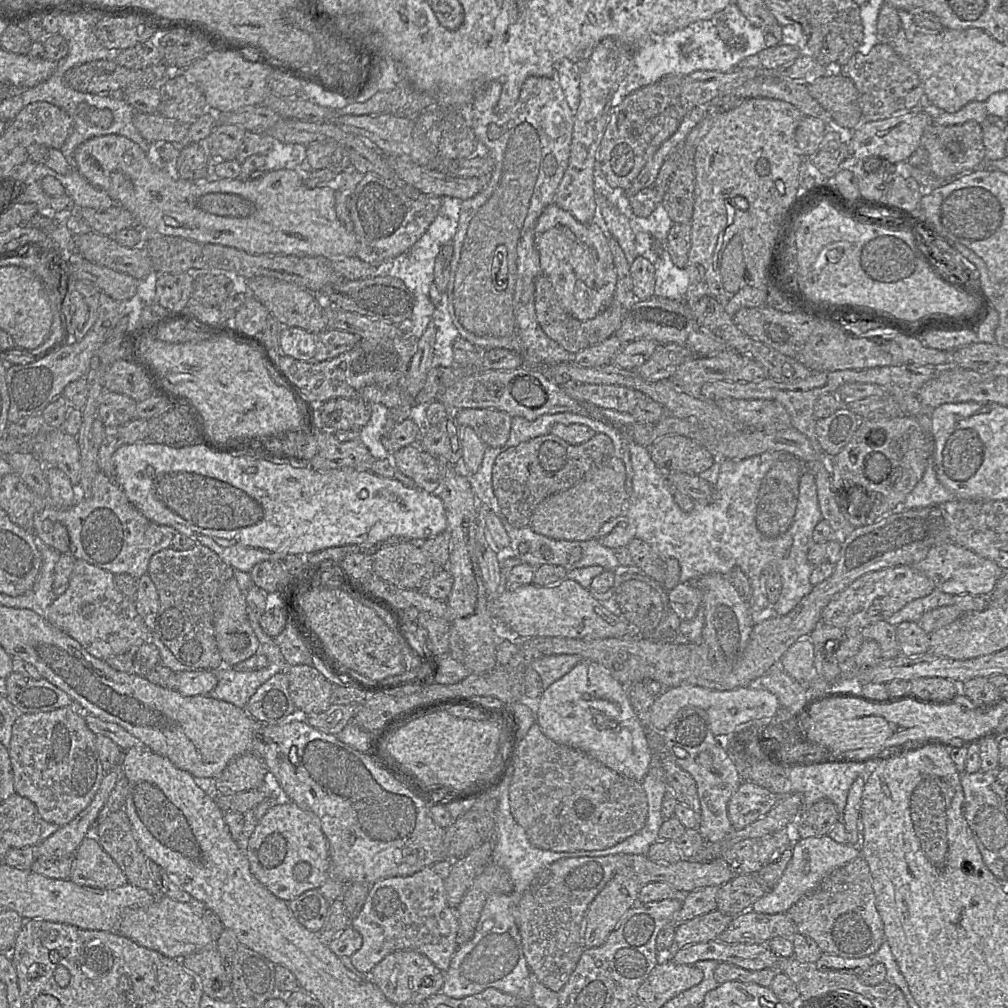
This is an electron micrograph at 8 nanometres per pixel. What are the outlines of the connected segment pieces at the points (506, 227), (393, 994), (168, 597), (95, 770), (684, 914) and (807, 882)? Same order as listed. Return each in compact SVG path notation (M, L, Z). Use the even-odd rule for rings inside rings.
M556 75L554 77L544 77L544 76L531 76L528 77L520 90L520 95L517 103L507 112L503 114L495 113L495 106L499 101L499 98L502 93L502 83L499 80L493 80L483 88L481 88L473 97L471 102L467 106L461 106L460 108L440 108L439 103L436 99L434 99L430 94L419 90L416 88L408 79L405 79L399 82L395 88L389 91L379 91L375 95L373 95L366 102L359 103L356 101L349 102L344 108L340 110L336 110L341 114L349 114L349 115L384 115L390 114L397 117L403 118L416 118L420 113L425 110L431 109L460 109L462 111L463 117L466 119L468 124L474 130L474 133L479 142L482 142L484 146L488 150L488 154L493 160L494 166L491 174L487 177L487 183L472 198L462 200L460 217L458 222L458 228L456 230L455 236L452 240L453 243L453 257L450 265L450 278L446 290L447 299L448 299L448 311L451 316L451 319L459 332L459 336L464 338L474 344L476 347L487 351L494 348L505 348L508 350L515 351L520 354L522 358L522 366L526 368L533 368L535 366L539 366L539 364L559 364L566 363L572 361L572 356L574 354L569 353L563 347L561 347L557 342L549 338L545 332L542 330L536 316L535 311L535 278L541 275L541 267L540 267L540 259L539 253L535 247L534 243L534 231L537 223L537 219L543 212L543 210L550 204L554 202L556 190L564 176L564 173L567 169L570 149L571 149L571 141L572 141L572 133L574 127L574 114L572 113L566 99L564 93L556 79ZM500 256L500 264L503 262L503 259L506 260L507 263L507 284L504 289L499 290L501 287L497 287L496 283L493 285L492 278L492 265L496 258Z
M397 950L386 955L372 968L370 980L398 1007L408 1003L424 1003L430 996L439 994L444 982L444 972L423 954L411 950Z
M199 543L185 551L169 547L150 558L147 574L159 596L154 633L181 664L196 670L213 670L223 664L214 631L215 599L234 571L215 552Z
M74 705L50 712L23 713L15 720L8 748L14 789L36 806L44 821L64 826L84 811L94 798L105 775L95 747L95 737L86 724L84 713Z
M708 886L682 894L682 906L675 915L673 926L676 927L697 916L717 910L716 896L719 887Z
M828 835L796 840L792 844L792 858L775 887L757 900L751 910L756 913L786 913L800 899L813 892L834 869L850 862L859 855L856 845L840 844Z

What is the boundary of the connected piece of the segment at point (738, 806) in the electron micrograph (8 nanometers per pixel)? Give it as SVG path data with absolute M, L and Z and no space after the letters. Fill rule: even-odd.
M751 782L740 784L728 802L728 817L733 830L742 830L765 816L780 796Z

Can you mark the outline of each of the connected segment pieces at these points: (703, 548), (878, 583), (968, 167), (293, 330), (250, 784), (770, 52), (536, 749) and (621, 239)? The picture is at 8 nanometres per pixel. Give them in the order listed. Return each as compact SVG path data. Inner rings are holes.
M628 437L630 461L633 470L632 493L626 500L625 512L622 515L631 519L635 525L635 538L648 543L652 549L664 559L674 558L680 565L680 582L688 583L689 580L699 580L700 577L710 573L718 573L727 576L734 567L739 567L749 579L752 596L751 607L756 613L757 621L772 610L775 615L785 616L791 612L804 596L813 589L809 578L814 567L808 561L807 555L815 544L813 530L823 519L819 508L817 485L811 471L805 471L799 481L799 497L794 519L789 529L782 535L769 538L764 536L756 525L756 510L758 492L761 483L779 459L777 451L767 451L760 455L742 460L717 460L709 469L698 476L714 487L714 501L710 504L695 502L691 512L684 512L674 500L671 485L667 480L667 472L657 467L651 458L647 447L636 444ZM769 564L776 564L782 578L782 588L779 599L771 606L763 586L763 569Z
M910 565L870 572L832 598L822 611L821 623L839 628L863 629L875 622L887 620L906 604L923 598L934 590L933 581Z
M973 120L951 126L931 124L923 132L921 146L928 152L930 171L941 179L955 179L963 173L981 168L984 165L985 147L982 128Z
M283 327L279 337L280 352L301 361L313 360L315 334L298 327Z
M252 752L233 758L215 778L217 793L233 794L259 789L268 772L265 763Z
M779 44L742 59L736 68L774 69L792 63L801 55L800 50L791 45Z
M535 722L519 742L509 787L510 811L536 848L554 852L604 850L640 831L648 814L647 797L641 782L609 769L585 752L547 738Z
M598 198L598 201L606 231L617 241L628 264L631 265L638 255L636 252L634 232L630 227L628 217L621 213L618 207L606 198Z

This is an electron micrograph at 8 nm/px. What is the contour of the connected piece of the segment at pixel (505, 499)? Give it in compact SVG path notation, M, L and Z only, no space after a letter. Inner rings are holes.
M601 433L578 445L547 434L498 455L493 466L493 491L509 524L519 529L529 526L534 510L543 500L579 483L593 467L612 456L613 447L611 439Z

